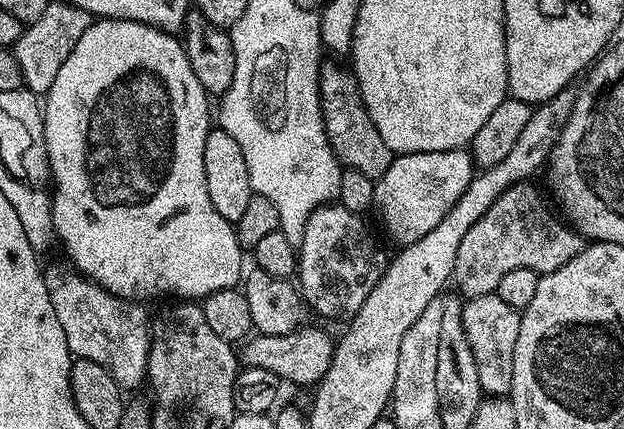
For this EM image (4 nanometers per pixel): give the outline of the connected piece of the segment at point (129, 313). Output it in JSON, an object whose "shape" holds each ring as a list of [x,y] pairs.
{"shape":[[[68,262],[53,263],[43,271],[47,285],[47,297],[51,297],[51,309],[63,325],[70,355],[78,359],[90,359],[95,365],[103,365],[107,373],[123,389],[137,387],[146,382],[147,357],[149,356],[149,332],[151,315],[140,302],[120,299],[93,283]]]}

